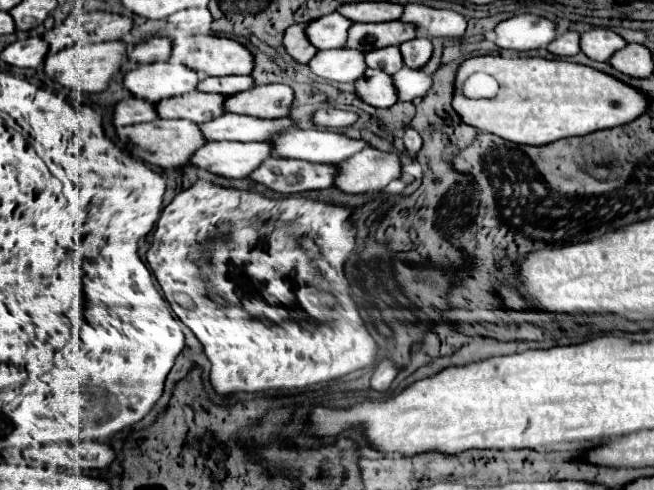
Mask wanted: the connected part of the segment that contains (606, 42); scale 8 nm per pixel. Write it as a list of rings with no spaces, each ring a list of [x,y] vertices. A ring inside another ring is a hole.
[[[595,27],[581,35],[581,51],[595,61],[609,61],[625,45],[627,41],[609,27]]]

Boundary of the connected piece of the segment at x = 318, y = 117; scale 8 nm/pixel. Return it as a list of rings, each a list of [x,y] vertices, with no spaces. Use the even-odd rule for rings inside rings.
[[[319,109],[315,111],[315,123],[329,127],[329,129],[341,129],[341,127],[349,127],[357,121],[357,113],[353,111],[345,111],[345,109]]]

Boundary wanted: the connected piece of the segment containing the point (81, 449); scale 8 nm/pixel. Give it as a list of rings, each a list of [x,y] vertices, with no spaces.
[[[83,441],[63,447],[63,457],[57,459],[59,467],[69,469],[105,469],[115,461],[115,449],[107,443]]]

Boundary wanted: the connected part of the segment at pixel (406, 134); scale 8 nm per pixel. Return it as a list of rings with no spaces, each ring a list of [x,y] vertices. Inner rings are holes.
[[[403,127],[403,141],[409,155],[415,155],[421,149],[421,135],[413,127]]]

